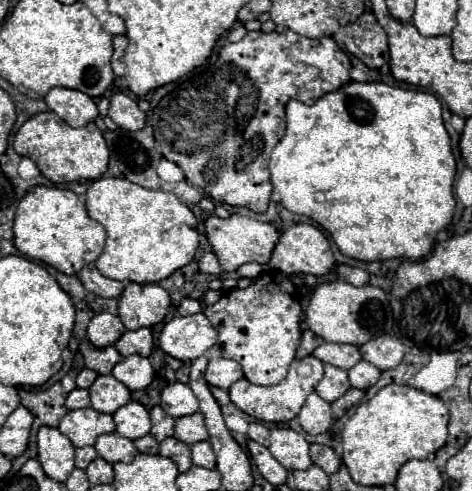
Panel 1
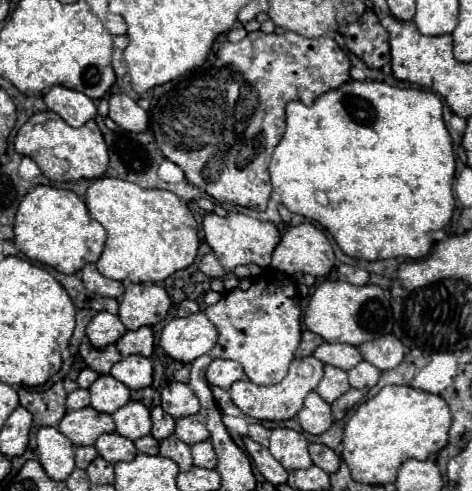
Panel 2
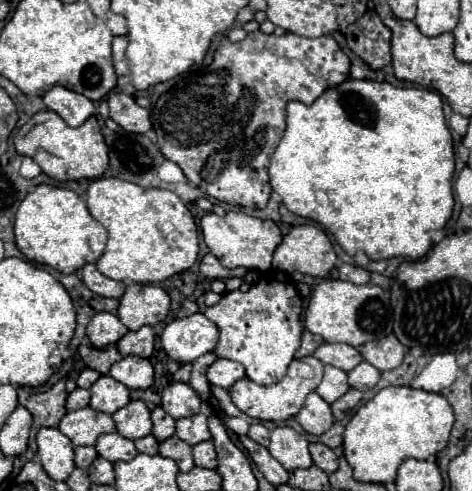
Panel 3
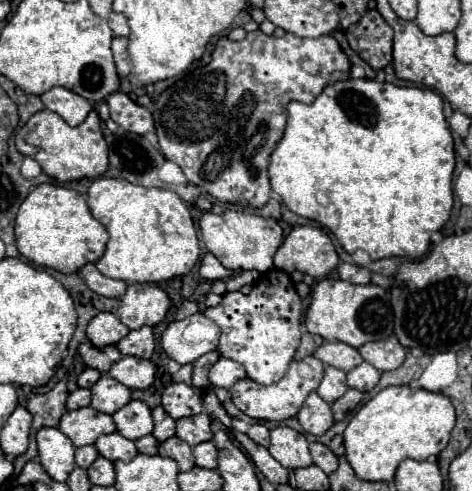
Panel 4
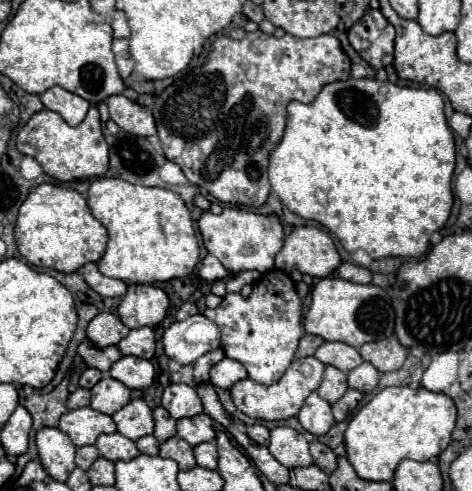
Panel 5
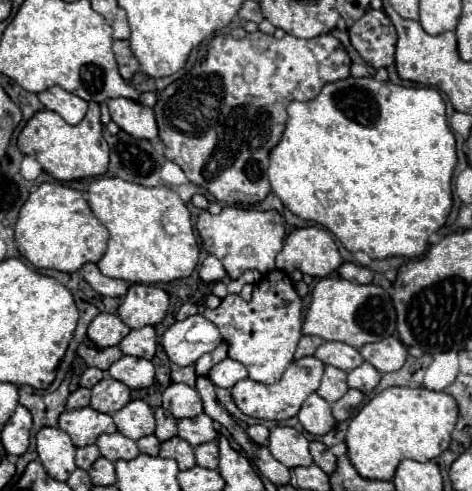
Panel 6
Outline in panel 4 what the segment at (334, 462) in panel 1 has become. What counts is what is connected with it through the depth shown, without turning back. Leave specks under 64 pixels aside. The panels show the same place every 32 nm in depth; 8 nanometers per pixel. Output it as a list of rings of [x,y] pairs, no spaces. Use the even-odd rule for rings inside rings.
[[[314,442],[314,444],[310,444],[310,454],[312,454],[314,464],[318,468],[322,468],[326,474],[330,474],[330,472],[334,472],[338,468],[338,458],[328,446],[324,446],[320,442]]]

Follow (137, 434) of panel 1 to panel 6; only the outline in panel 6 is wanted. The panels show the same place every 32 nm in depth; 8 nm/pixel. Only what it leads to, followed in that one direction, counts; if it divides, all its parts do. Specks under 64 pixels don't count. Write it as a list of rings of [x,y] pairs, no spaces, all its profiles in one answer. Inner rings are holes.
[[[144,400],[128,402],[112,418],[114,418],[120,434],[128,436],[130,440],[140,440],[142,436],[154,434],[154,430],[156,430],[154,412],[152,412],[152,408]]]

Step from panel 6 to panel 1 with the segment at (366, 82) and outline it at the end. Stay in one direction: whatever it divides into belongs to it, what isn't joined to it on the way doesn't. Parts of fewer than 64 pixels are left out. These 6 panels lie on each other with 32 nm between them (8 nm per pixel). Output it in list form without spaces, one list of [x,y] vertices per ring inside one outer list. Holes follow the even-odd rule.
[[[350,80],[342,88],[320,96],[312,106],[306,106],[300,100],[290,100],[286,104],[286,134],[272,152],[270,174],[272,174],[272,201],[281,203],[294,214],[302,214],[302,216],[308,216],[314,222],[318,222],[324,230],[330,232],[330,236],[334,238],[334,242],[346,256],[352,256],[358,260],[388,260],[388,258],[420,260],[420,258],[428,256],[435,244],[438,230],[442,230],[446,224],[450,224],[454,210],[456,210],[456,200],[454,200],[454,192],[452,192],[452,182],[456,176],[456,160],[454,160],[454,152],[452,152],[452,140],[450,140],[450,134],[442,120],[442,100],[430,90],[401,88],[384,84],[384,82]]]

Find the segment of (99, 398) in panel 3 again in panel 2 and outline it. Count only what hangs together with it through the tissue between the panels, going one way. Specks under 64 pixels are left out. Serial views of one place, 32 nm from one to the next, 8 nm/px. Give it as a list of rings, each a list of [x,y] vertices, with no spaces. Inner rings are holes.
[[[110,374],[100,376],[92,386],[90,386],[90,394],[92,394],[92,408],[98,412],[106,412],[112,414],[118,408],[122,408],[124,404],[128,404],[130,400],[130,390],[118,382],[116,378],[112,378]]]

